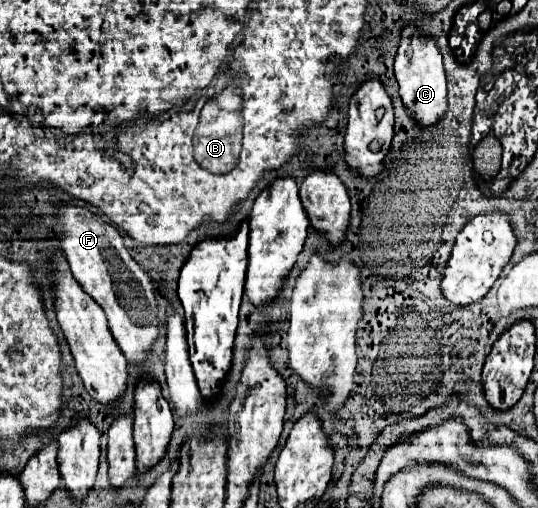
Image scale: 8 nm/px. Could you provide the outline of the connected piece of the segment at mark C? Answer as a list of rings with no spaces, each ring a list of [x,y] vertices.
[[[404,28],[396,64],[394,64],[394,74],[396,74],[396,82],[398,82],[398,96],[400,96],[402,104],[406,106],[410,118],[418,126],[428,128],[428,126],[434,126],[440,120],[444,120],[444,114],[448,110],[446,76],[444,76],[444,66],[442,66],[442,54],[440,54],[434,38],[420,36],[418,28]]]

